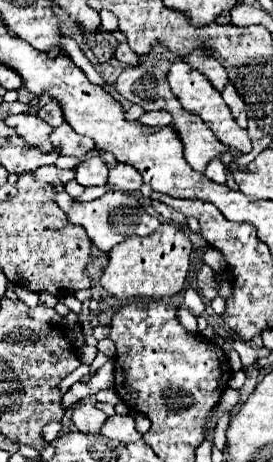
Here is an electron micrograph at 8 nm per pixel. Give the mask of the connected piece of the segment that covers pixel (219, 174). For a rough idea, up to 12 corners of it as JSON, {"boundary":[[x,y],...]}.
{"boundary":[[219,157],[207,163],[205,175],[211,181],[225,183],[227,167]]}

